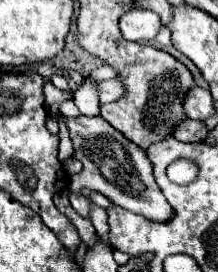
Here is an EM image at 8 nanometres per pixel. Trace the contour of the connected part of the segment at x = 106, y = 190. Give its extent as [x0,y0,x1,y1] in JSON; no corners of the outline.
[67,116,173,222]

